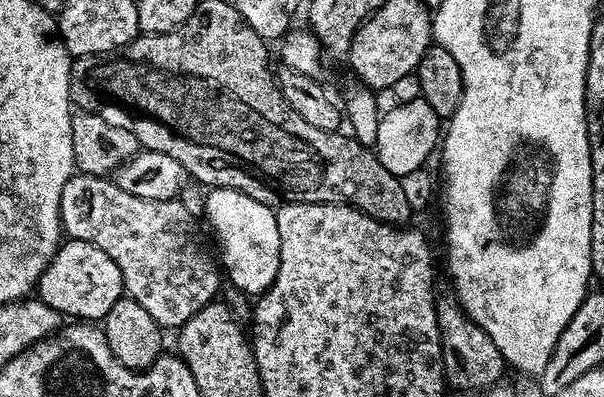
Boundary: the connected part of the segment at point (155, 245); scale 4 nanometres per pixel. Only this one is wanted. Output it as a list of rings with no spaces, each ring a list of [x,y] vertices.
[[[74,173],[62,189],[60,222],[63,234],[68,239],[86,241],[102,249],[102,253],[106,253],[106,257],[118,265],[127,298],[138,301],[138,305],[142,305],[142,309],[154,317],[161,329],[183,327],[186,321],[190,321],[190,317],[194,317],[194,313],[213,302],[221,290],[222,275],[213,252],[211,255],[200,240],[200,231],[196,228],[197,216],[186,209],[179,198],[150,201],[146,197],[134,197],[134,193],[126,193],[126,189],[118,189],[111,178]]]

